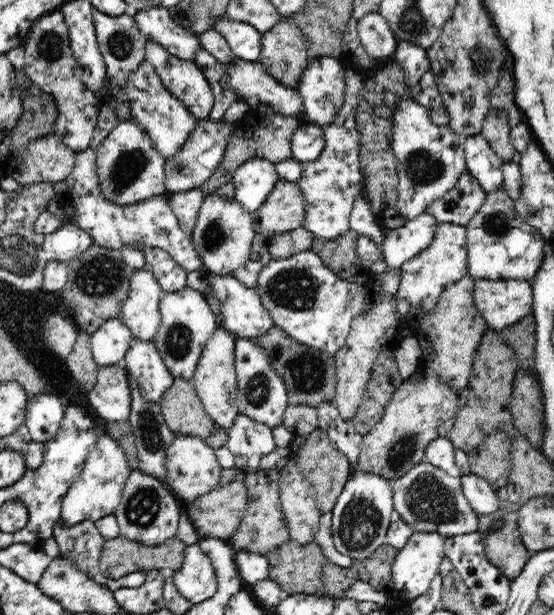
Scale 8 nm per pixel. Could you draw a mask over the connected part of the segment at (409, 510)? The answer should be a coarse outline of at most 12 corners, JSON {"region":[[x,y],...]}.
{"region":[[426,461],[391,481],[386,543],[479,529],[462,476]]}

